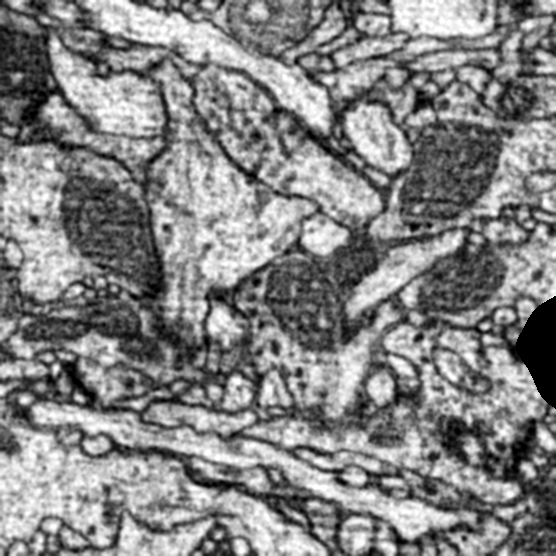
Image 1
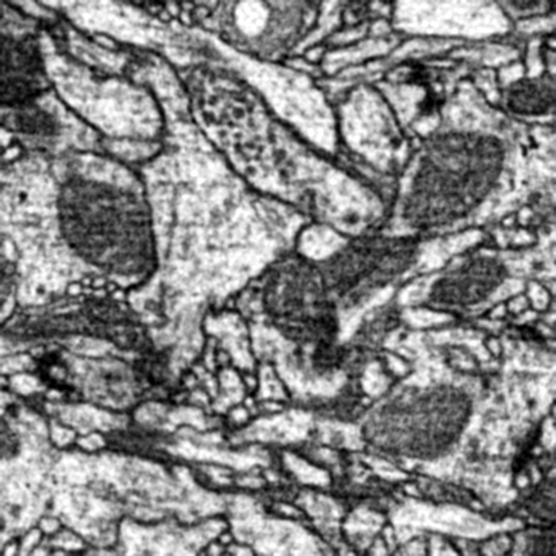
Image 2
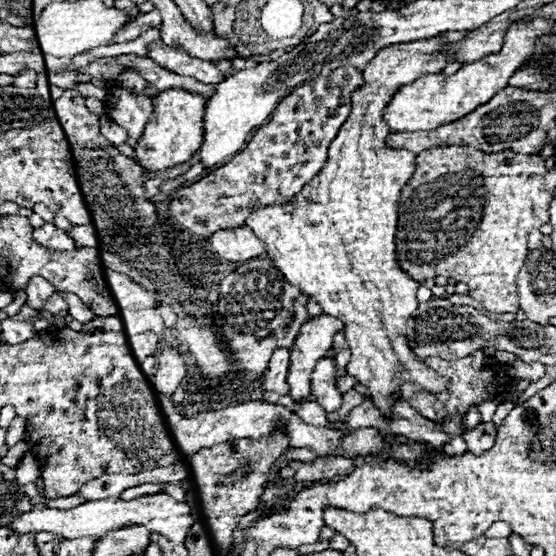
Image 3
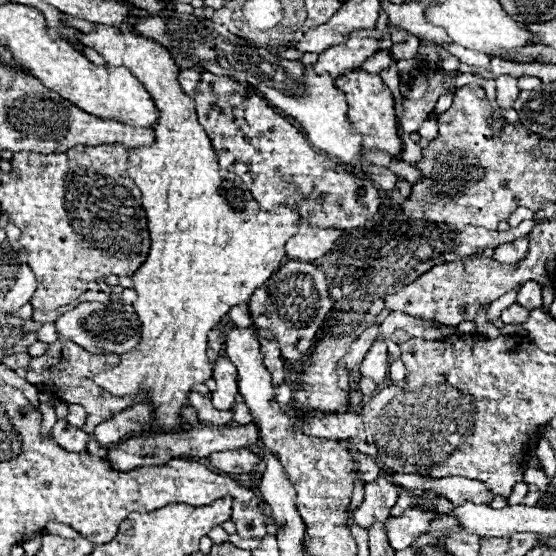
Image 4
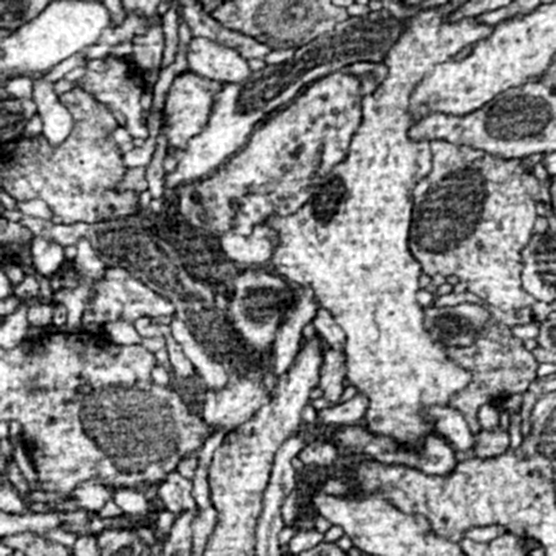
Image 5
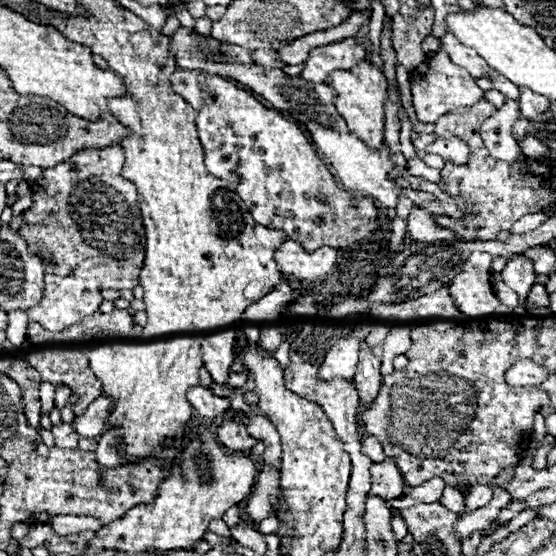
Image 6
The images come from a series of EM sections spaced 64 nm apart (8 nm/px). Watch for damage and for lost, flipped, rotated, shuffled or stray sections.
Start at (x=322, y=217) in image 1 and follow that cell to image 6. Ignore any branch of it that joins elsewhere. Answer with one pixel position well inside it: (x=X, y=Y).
(x=293, y=261)

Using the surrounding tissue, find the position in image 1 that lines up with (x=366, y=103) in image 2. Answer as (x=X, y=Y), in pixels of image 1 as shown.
(x=369, y=99)

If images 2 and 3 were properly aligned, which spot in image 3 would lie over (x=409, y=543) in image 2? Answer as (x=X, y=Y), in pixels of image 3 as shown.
(x=163, y=538)

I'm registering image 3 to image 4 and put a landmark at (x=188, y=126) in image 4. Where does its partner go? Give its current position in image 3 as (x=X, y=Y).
(x=356, y=125)

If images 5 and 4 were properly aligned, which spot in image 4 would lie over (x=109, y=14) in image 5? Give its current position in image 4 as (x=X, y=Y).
(x=442, y=9)

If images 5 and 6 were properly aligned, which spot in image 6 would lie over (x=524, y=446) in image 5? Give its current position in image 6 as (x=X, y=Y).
(x=33, y=432)

